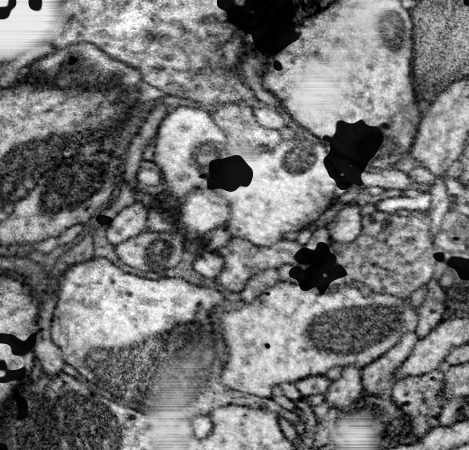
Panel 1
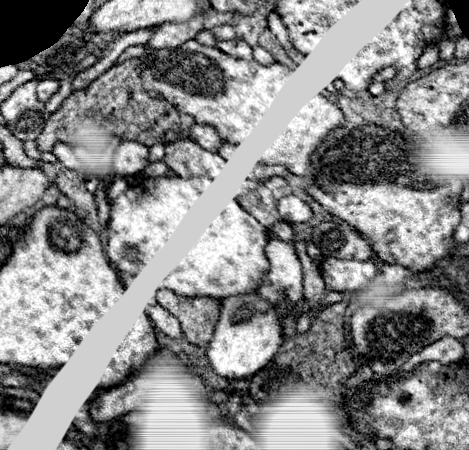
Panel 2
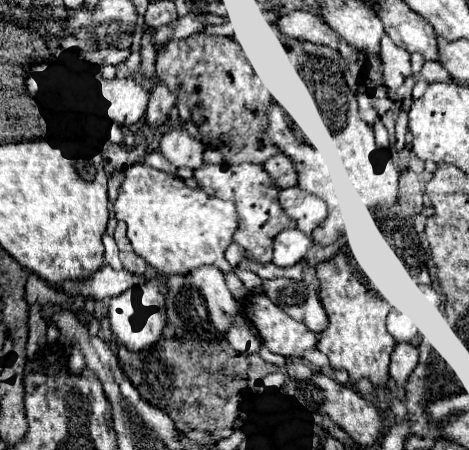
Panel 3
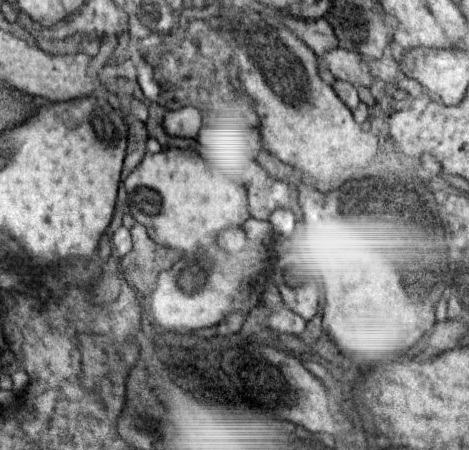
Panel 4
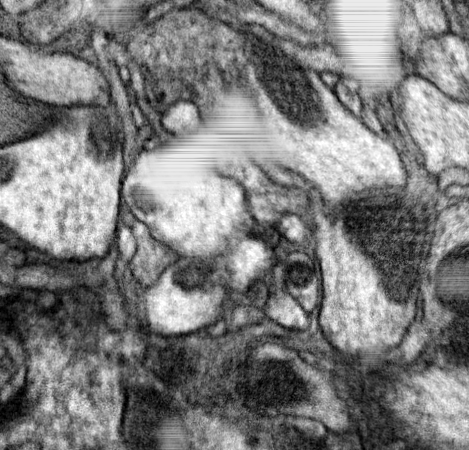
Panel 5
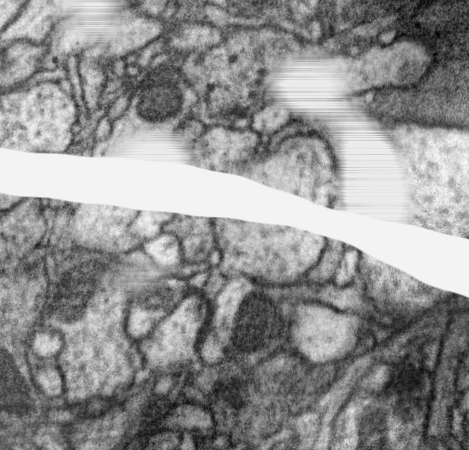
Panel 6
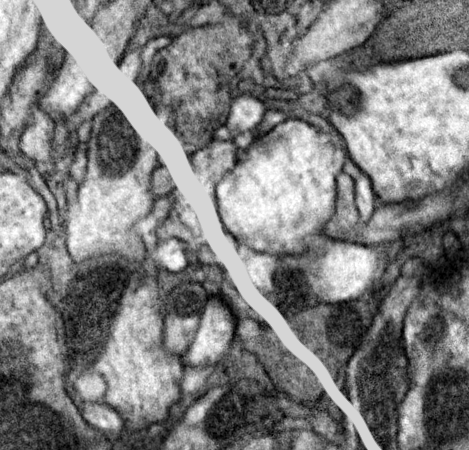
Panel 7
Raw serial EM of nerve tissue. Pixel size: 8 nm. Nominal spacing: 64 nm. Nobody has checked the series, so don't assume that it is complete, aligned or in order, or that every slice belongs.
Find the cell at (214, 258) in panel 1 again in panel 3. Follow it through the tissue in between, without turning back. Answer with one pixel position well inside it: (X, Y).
(291, 248)

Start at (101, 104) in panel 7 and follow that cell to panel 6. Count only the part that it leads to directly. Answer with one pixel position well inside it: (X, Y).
(197, 37)

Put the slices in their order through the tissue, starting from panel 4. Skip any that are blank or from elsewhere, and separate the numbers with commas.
4, 1, 5, 2, 7, 3, 6

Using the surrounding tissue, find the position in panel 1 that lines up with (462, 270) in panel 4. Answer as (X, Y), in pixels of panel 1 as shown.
(99, 409)

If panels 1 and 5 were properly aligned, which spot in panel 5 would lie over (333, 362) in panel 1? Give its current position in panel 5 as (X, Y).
(317, 81)

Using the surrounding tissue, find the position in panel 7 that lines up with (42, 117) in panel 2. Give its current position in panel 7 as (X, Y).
(254, 4)

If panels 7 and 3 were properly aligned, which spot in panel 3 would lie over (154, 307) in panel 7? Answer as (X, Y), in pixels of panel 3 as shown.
(319, 286)

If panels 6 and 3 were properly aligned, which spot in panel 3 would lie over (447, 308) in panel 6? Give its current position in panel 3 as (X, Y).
(27, 284)

